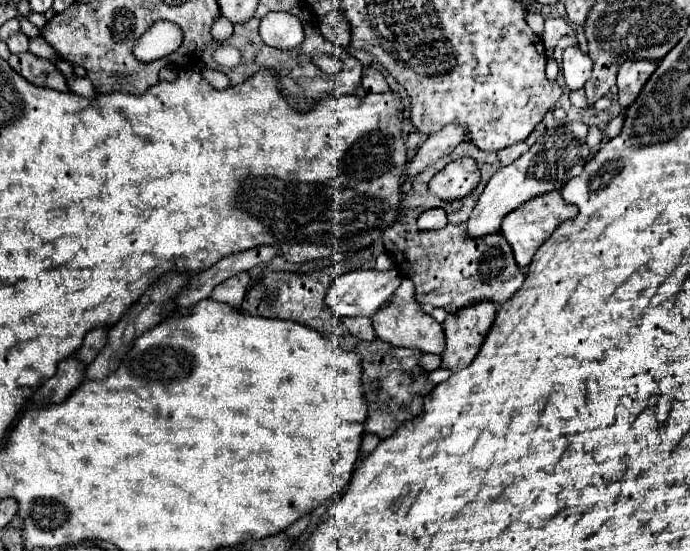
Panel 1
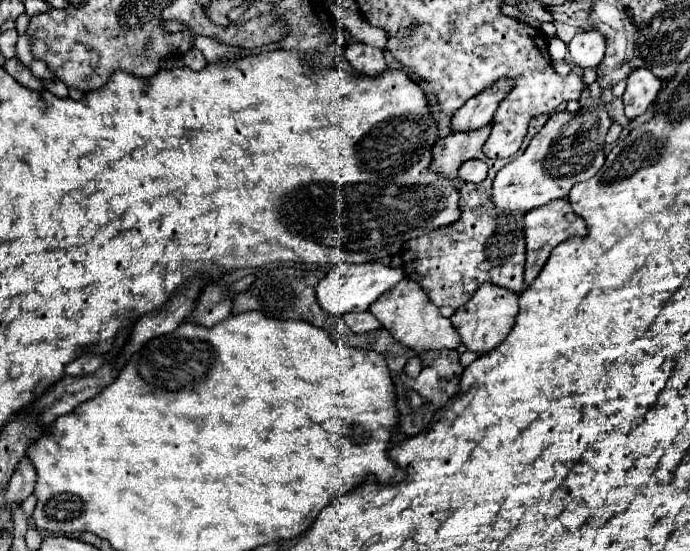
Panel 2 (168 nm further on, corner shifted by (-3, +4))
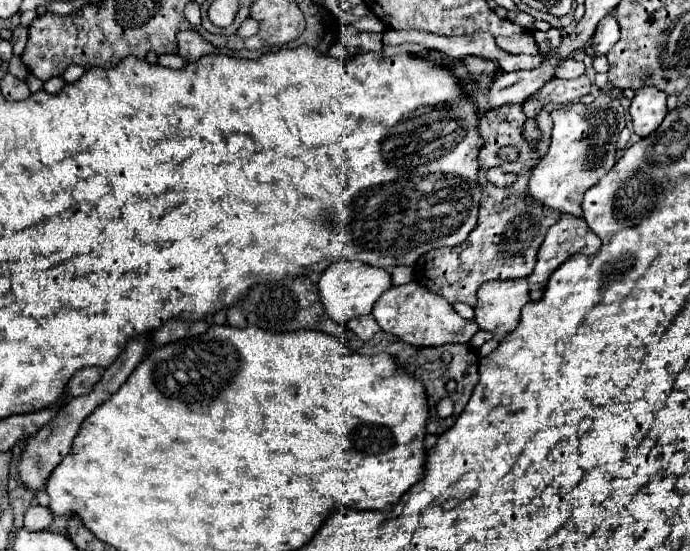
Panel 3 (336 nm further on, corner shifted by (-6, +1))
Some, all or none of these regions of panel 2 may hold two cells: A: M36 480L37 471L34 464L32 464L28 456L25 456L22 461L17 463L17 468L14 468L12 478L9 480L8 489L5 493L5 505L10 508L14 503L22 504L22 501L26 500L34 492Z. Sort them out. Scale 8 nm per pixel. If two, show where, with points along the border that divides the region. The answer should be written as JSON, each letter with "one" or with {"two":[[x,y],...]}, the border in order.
{"A":"one"}

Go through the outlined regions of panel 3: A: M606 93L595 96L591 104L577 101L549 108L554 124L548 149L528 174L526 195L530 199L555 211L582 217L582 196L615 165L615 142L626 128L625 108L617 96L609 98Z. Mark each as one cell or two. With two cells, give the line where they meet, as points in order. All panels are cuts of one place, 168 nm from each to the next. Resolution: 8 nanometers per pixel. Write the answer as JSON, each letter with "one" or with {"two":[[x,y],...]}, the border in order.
{"A":"one"}

